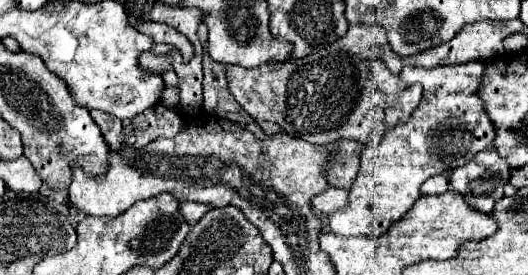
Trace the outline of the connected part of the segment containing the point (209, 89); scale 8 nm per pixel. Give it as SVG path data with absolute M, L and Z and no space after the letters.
M207 51L203 55L203 75L205 75L205 79L203 79L203 109L207 113L215 113L221 119L243 125L255 137L263 139L265 133L261 131L261 127L231 97L231 93L227 89L227 79L225 79L225 65L215 63L207 55Z

